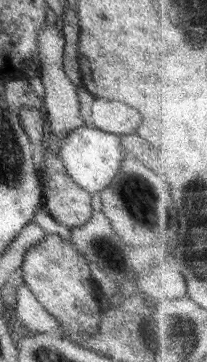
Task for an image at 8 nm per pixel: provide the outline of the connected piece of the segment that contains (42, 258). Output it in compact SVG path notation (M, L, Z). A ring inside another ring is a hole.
M44 235L38 243L35 243L25 251L23 262L18 269L21 270L21 278L31 289L36 301L56 319L57 328L64 330L60 337L81 345L88 334L97 332L97 323L103 311L99 308L93 296L94 291L97 289L96 284L91 278L87 261L67 239L62 239L56 235Z

